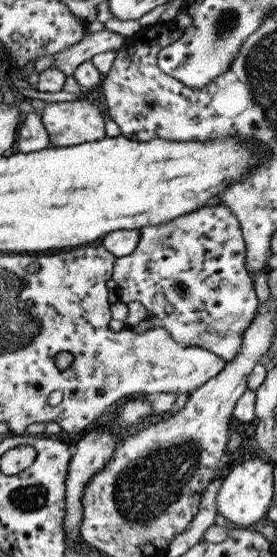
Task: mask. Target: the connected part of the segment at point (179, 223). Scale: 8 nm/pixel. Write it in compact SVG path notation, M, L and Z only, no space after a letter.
M222 204L205 205L171 221L138 230L140 240L133 253L118 257L114 263L112 278L118 285L119 302L138 301L147 310L146 321L154 320L151 329L165 329L180 346L201 347L231 363L259 305L252 277L246 270L246 245L237 216Z

